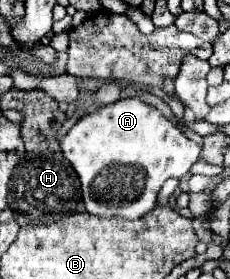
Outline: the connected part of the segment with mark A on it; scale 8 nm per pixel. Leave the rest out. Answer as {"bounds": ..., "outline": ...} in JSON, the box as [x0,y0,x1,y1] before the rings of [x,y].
{"bounds":[59,99,201,219],"outline":[[[119,99],[93,113],[87,113],[77,125],[67,131],[65,137],[61,137],[59,145],[63,157],[79,175],[85,209],[93,215],[121,215],[127,219],[137,219],[149,213],[157,203],[157,193],[163,187],[165,179],[181,179],[185,173],[189,173],[201,151],[201,147],[195,141],[187,139],[165,115],[161,115],[153,105],[141,99]]]}

